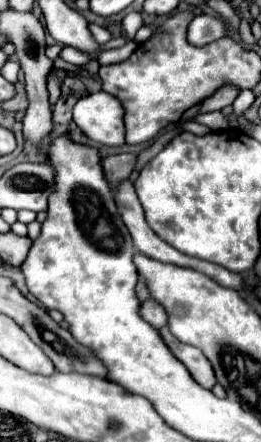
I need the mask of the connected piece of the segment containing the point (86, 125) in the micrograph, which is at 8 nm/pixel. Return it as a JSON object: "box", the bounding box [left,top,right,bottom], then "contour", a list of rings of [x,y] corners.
{"box":[73,91,125,147],"contour":[[[105,91],[79,99],[73,107],[73,121],[89,139],[101,145],[119,147],[125,143],[123,105]]]}

